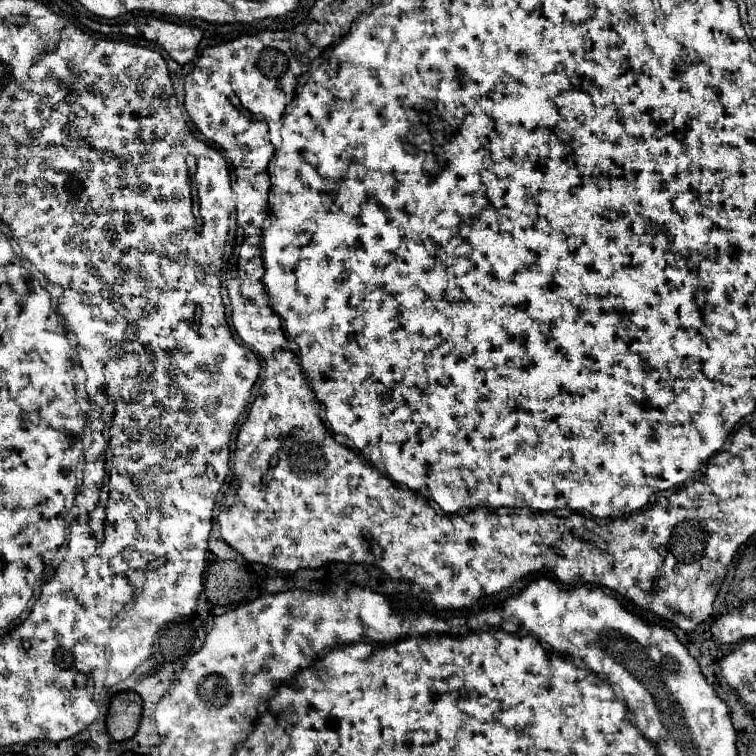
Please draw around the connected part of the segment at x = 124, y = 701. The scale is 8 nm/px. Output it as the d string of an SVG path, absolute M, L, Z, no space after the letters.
M119 692L111 698L107 714L107 732L113 740L123 742L135 736L141 720L141 698L135 692Z

